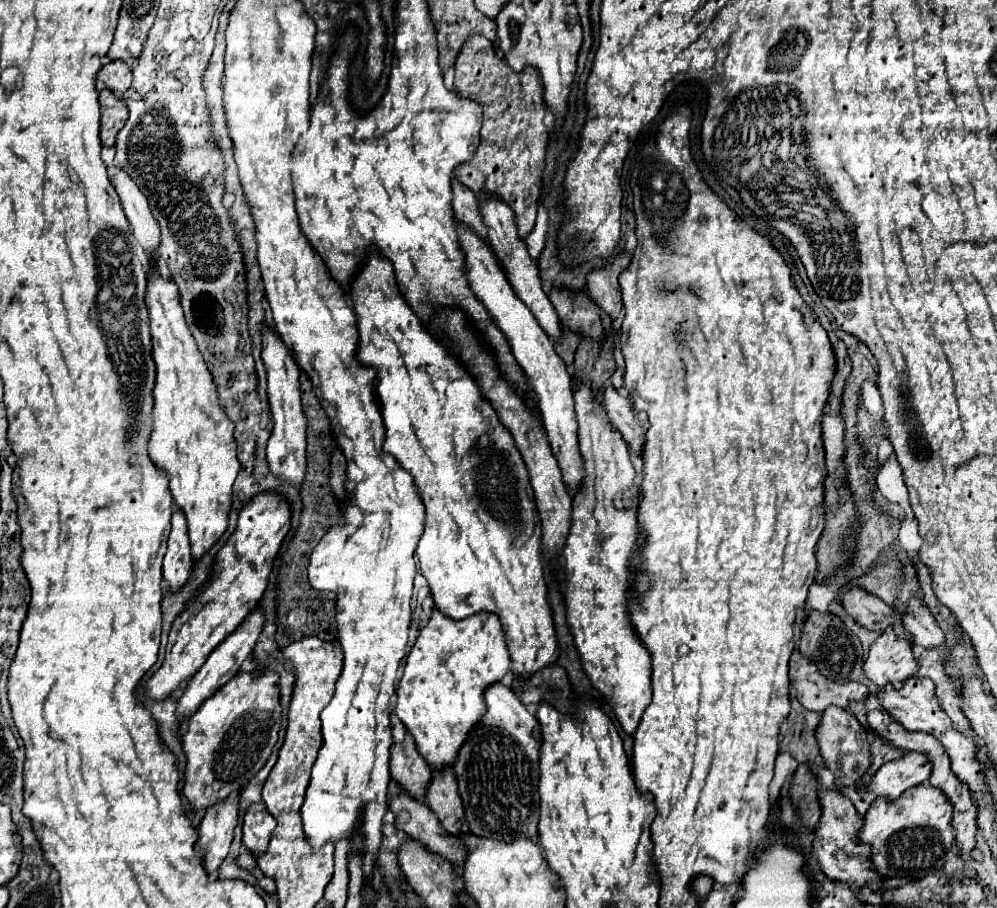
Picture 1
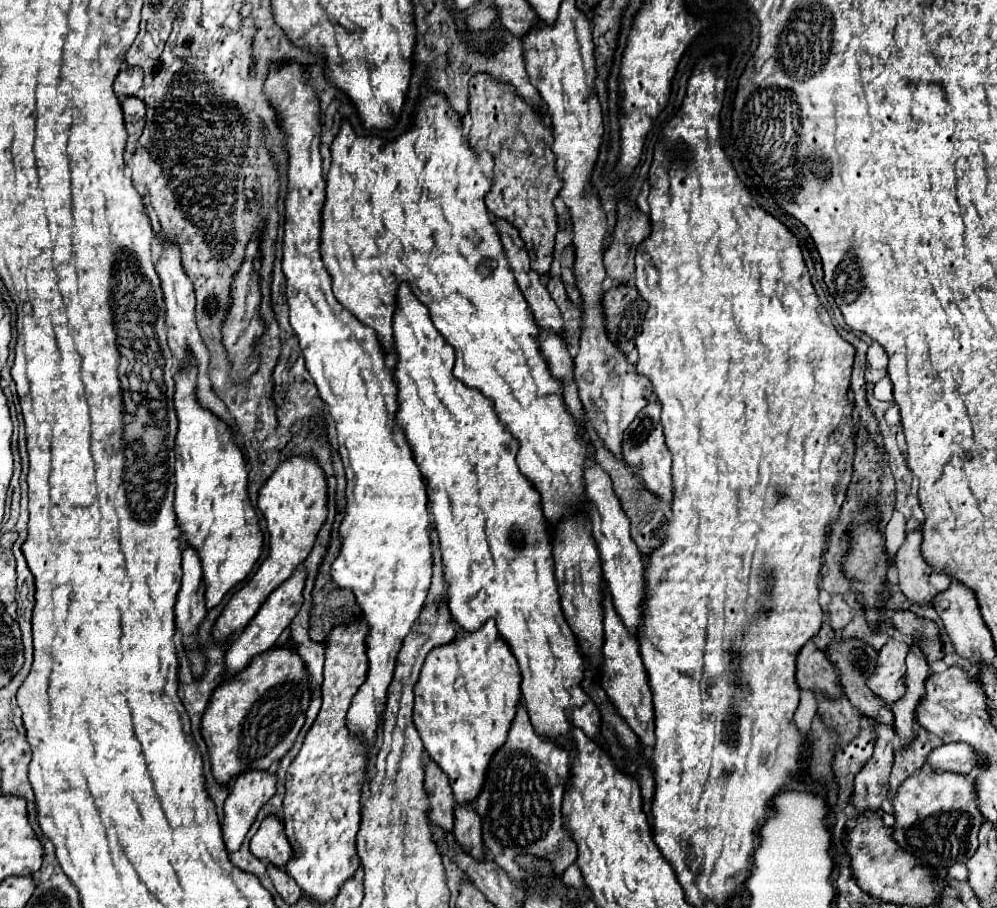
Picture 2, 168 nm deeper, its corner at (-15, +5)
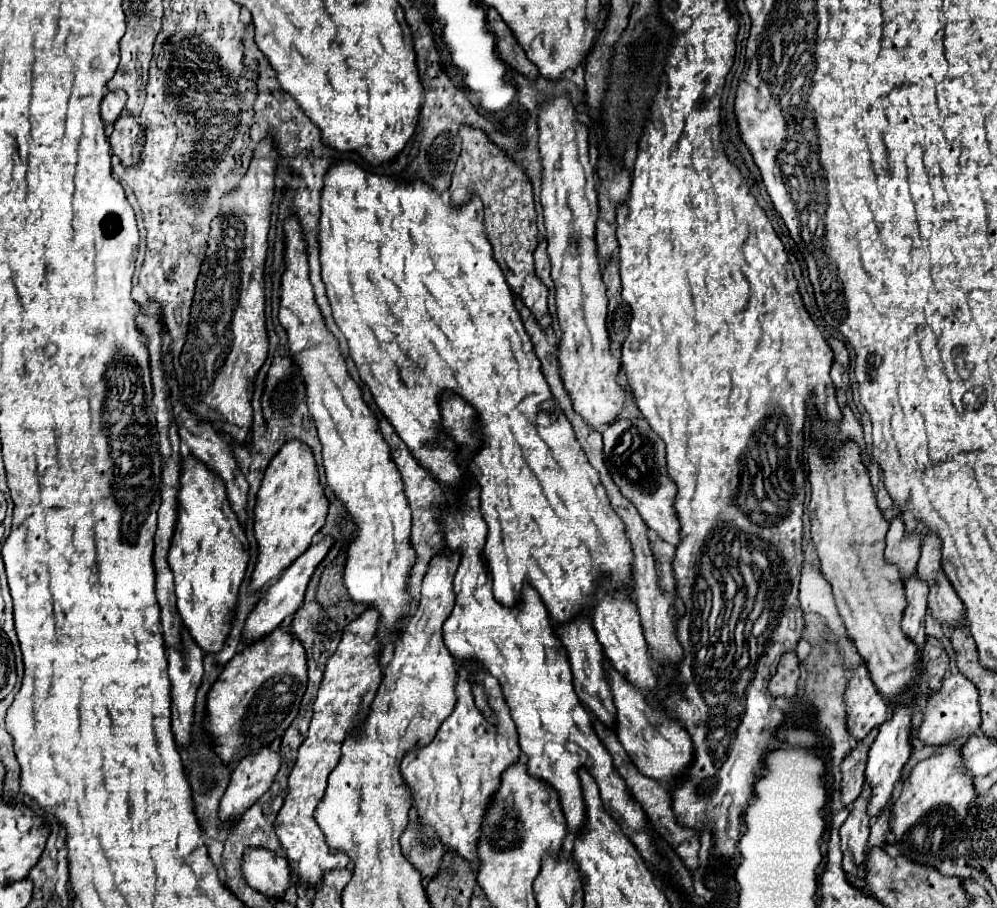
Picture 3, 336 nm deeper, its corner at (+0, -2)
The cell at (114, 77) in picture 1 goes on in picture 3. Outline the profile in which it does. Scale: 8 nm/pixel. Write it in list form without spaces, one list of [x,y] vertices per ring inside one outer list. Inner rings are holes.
[[[113,89],[109,91],[105,97],[103,97],[103,103],[101,103],[101,117],[105,123],[113,123],[123,107],[125,107],[125,101],[127,101],[127,93],[123,89]]]

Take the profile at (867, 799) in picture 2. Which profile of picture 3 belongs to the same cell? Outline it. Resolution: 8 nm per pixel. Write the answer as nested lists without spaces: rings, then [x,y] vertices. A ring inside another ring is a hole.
[[[865,783],[861,795],[853,801],[851,813],[847,821],[841,825],[841,851],[843,851],[843,869],[845,873],[853,873],[855,877],[865,875],[865,851],[867,851],[867,839],[869,839],[869,827],[871,827],[871,817],[867,815],[867,807],[871,801],[871,787]]]

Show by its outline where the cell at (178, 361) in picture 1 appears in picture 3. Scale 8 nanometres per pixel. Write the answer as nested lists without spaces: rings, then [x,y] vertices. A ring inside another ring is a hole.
[[[191,453],[181,461],[177,493],[177,525],[169,547],[169,565],[175,575],[177,611],[191,637],[203,651],[215,653],[229,633],[237,591],[249,561],[249,541],[229,505],[225,483]]]

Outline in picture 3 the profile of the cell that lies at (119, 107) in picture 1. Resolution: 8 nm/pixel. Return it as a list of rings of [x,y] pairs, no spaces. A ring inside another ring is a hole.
[[[121,115],[113,123],[113,133],[109,137],[109,143],[111,143],[113,155],[117,155],[125,167],[135,165],[139,161],[143,141],[145,141],[143,135],[145,131],[137,123],[137,119],[131,115]]]

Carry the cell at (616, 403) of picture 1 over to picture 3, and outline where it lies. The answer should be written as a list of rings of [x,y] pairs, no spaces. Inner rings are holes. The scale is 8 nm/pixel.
[[[621,419],[609,425],[603,431],[603,457],[615,485],[639,509],[643,521],[657,531],[661,539],[677,545],[679,521],[673,513],[673,497],[677,489],[665,473],[665,445],[657,433],[649,429],[649,423],[645,419]]]

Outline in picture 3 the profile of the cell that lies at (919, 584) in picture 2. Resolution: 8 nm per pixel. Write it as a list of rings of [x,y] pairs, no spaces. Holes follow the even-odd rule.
[[[901,517],[891,521],[887,531],[887,547],[885,547],[885,561],[899,567],[901,579],[915,575],[917,561],[921,557],[921,539],[923,537],[905,537],[905,523]]]

